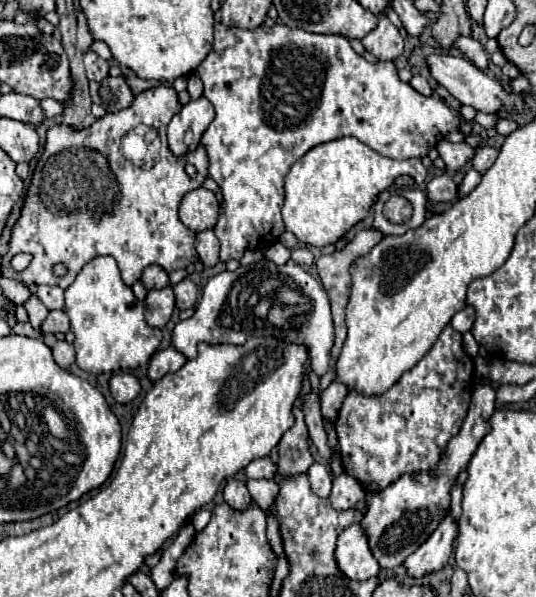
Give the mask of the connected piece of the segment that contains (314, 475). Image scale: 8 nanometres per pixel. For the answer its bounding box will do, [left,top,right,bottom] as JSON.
[306,464,332,498]

